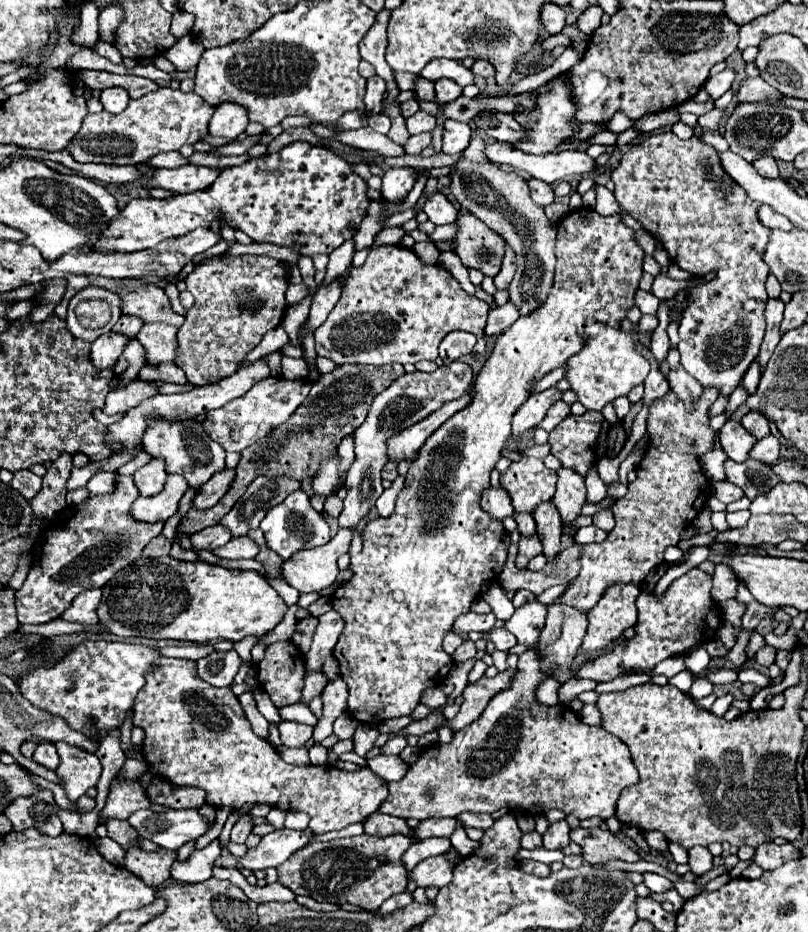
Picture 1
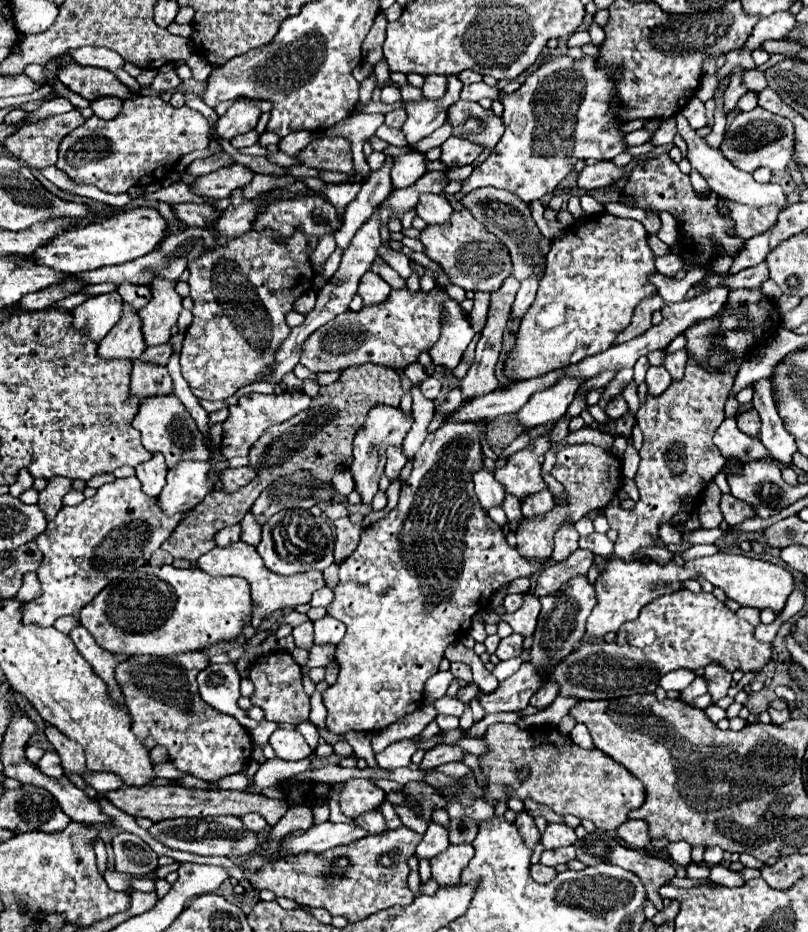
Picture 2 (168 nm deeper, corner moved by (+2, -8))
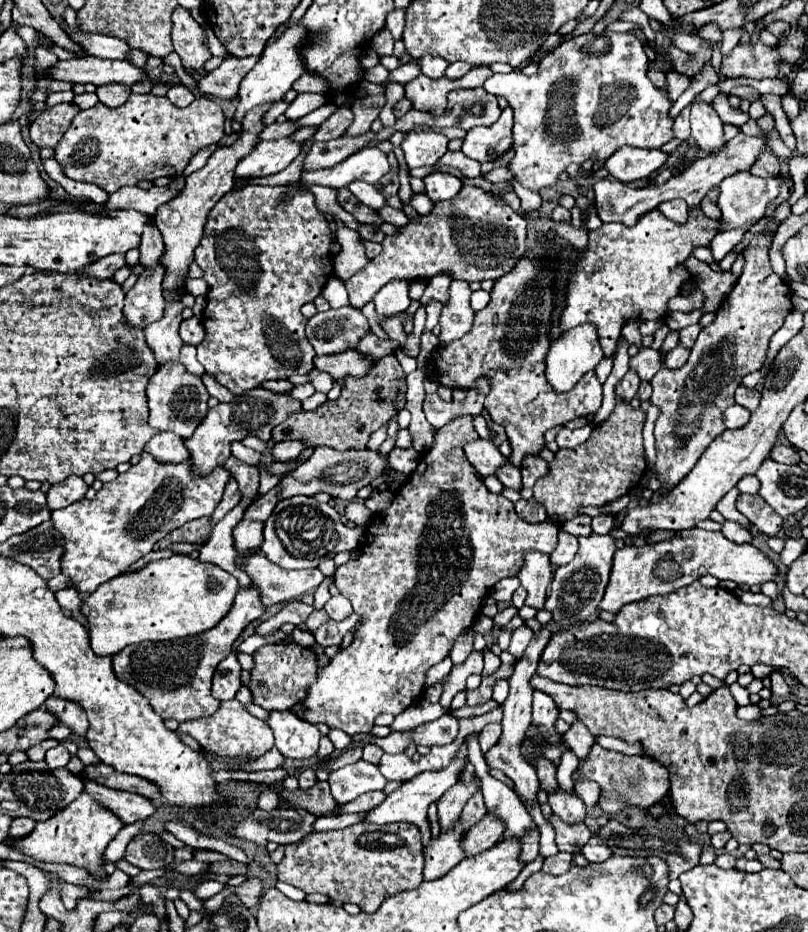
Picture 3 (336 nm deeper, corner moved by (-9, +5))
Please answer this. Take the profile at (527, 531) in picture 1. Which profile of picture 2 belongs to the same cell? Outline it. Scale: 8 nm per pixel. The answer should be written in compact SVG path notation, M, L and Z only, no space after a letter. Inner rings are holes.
M506 492L506 498L504 498L504 506L502 506L502 508L504 508L504 512L506 512L506 516L508 516L510 522L522 518L522 512L520 512L520 500L518 500L516 496L508 494L508 492Z

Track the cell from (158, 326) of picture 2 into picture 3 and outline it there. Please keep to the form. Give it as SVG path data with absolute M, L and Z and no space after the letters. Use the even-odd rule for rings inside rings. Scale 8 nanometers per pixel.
M269 105L263 107L255 107L255 111L249 111L243 119L243 133L241 137L231 145L231 147L223 147L219 151L215 151L207 165L195 173L191 173L185 179L185 187L179 191L179 195L175 199L171 199L171 203L165 203L163 207L159 207L159 211L153 215L157 229L163 235L165 241L165 251L163 251L163 267L165 267L165 277L163 277L163 289L171 295L177 295L179 301L183 305L193 305L195 297L187 291L187 271L189 265L193 263L193 251L201 241L203 235L203 227L205 227L205 219L207 213L213 209L213 205L227 193L233 189L233 169L237 165L239 159L243 159L255 145L257 145L257 135L263 129L261 117L265 115L265 111L269 109Z

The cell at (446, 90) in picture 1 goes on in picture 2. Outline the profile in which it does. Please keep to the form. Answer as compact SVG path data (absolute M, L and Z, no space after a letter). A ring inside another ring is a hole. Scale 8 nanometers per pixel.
M426 74L424 76L424 86L422 86L422 94L424 98L430 100L440 100L446 92L446 78L438 76L438 74Z

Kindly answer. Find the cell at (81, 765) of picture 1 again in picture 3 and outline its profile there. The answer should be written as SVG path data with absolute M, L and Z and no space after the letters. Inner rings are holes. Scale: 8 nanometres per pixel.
M49 697L45 705L57 717L57 721L61 725L67 725L73 731L73 735L77 739L85 739L85 735L89 731L89 721L87 721L85 711L77 703L65 701L61 697Z

